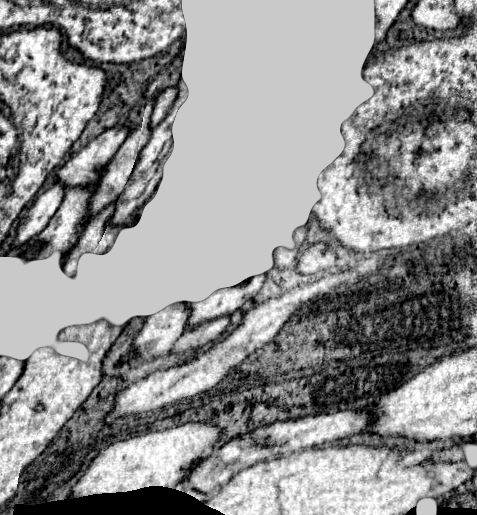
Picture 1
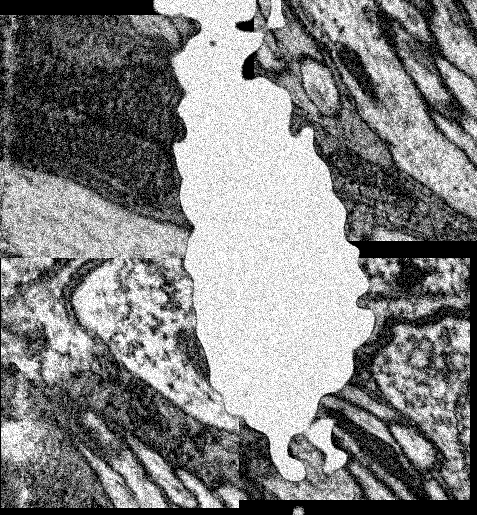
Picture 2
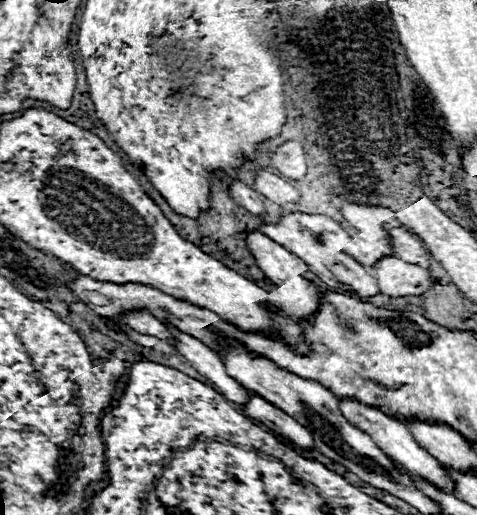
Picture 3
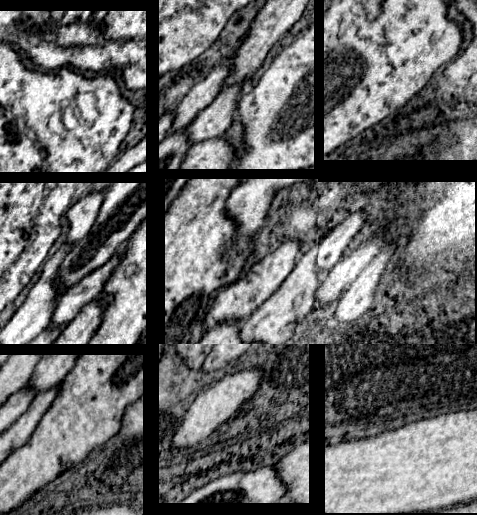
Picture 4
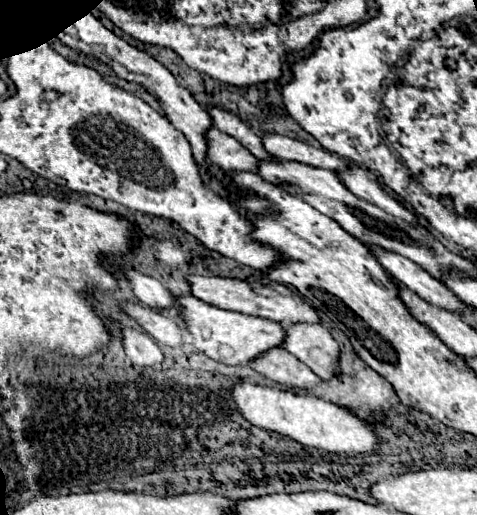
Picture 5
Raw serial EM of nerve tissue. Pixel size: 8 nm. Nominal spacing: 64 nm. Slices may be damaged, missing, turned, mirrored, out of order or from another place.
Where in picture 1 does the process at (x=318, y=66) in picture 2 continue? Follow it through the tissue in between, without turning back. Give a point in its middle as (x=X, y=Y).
(x=165, y=324)

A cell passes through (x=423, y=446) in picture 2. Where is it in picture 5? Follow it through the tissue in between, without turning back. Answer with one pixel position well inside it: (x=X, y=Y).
(x=361, y=183)

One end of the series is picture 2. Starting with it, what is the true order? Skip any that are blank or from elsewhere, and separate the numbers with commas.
2, 4, 5, 3, 1

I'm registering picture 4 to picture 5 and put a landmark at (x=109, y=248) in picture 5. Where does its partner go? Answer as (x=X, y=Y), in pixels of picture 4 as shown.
(x=351, y=207)

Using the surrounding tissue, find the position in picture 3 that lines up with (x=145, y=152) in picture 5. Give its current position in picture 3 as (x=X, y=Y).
(x=105, y=236)

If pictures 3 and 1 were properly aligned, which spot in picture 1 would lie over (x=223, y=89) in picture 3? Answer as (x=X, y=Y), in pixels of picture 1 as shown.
(x=401, y=188)

